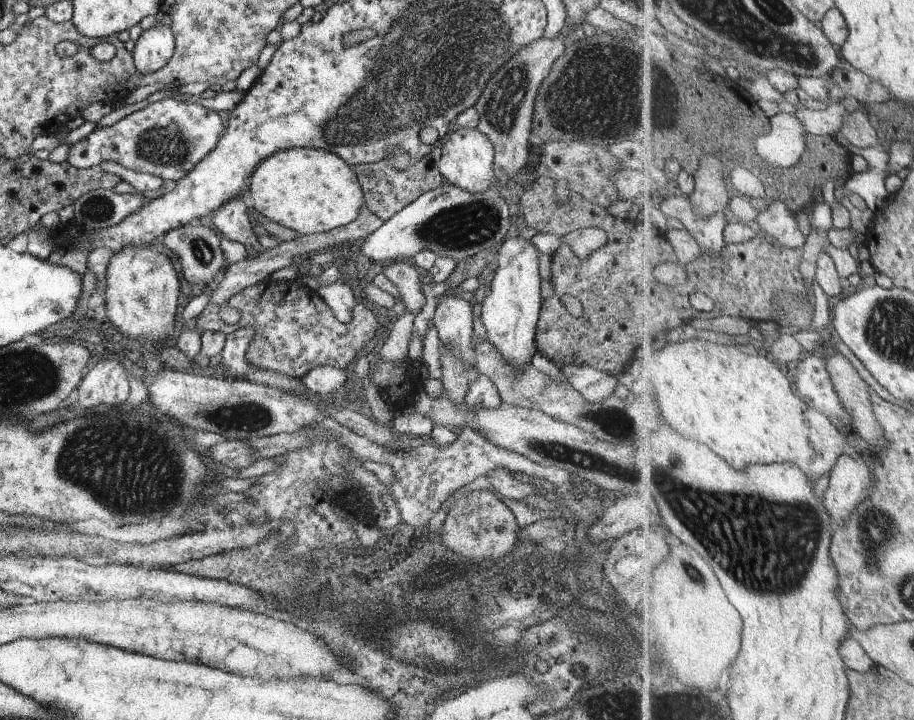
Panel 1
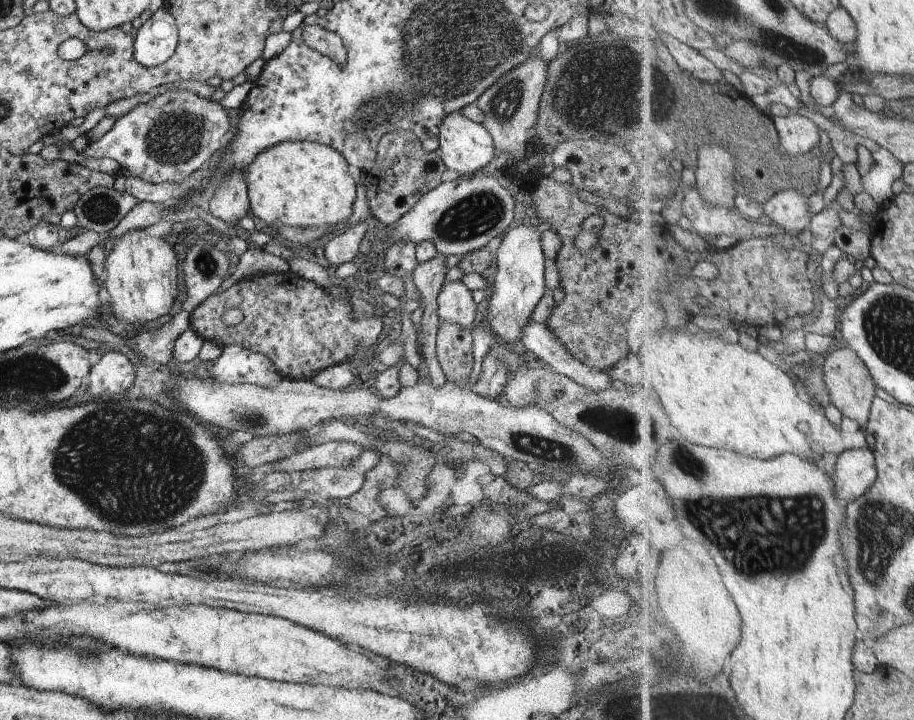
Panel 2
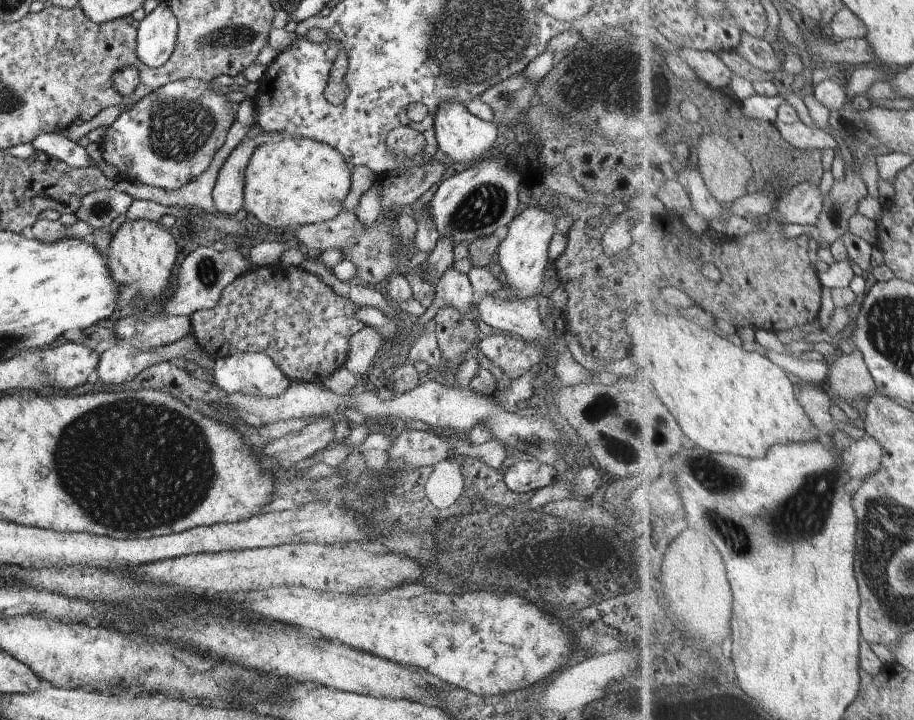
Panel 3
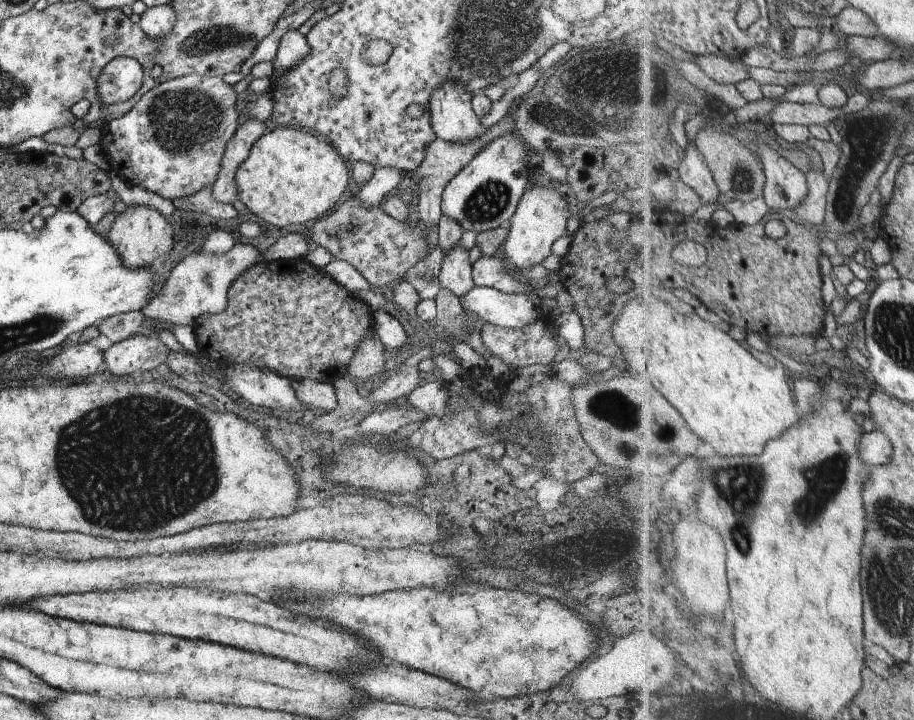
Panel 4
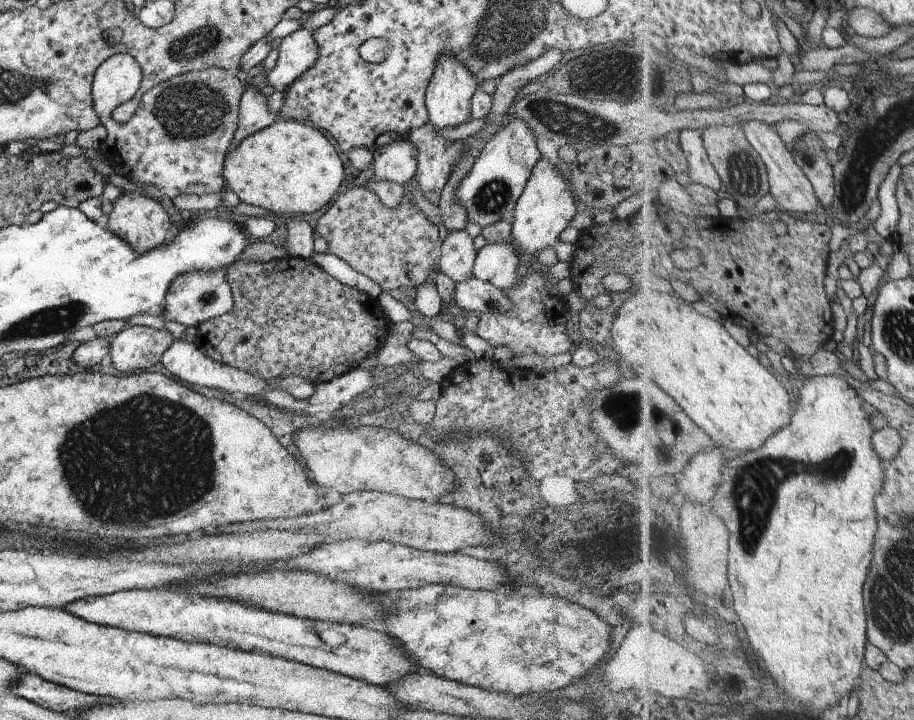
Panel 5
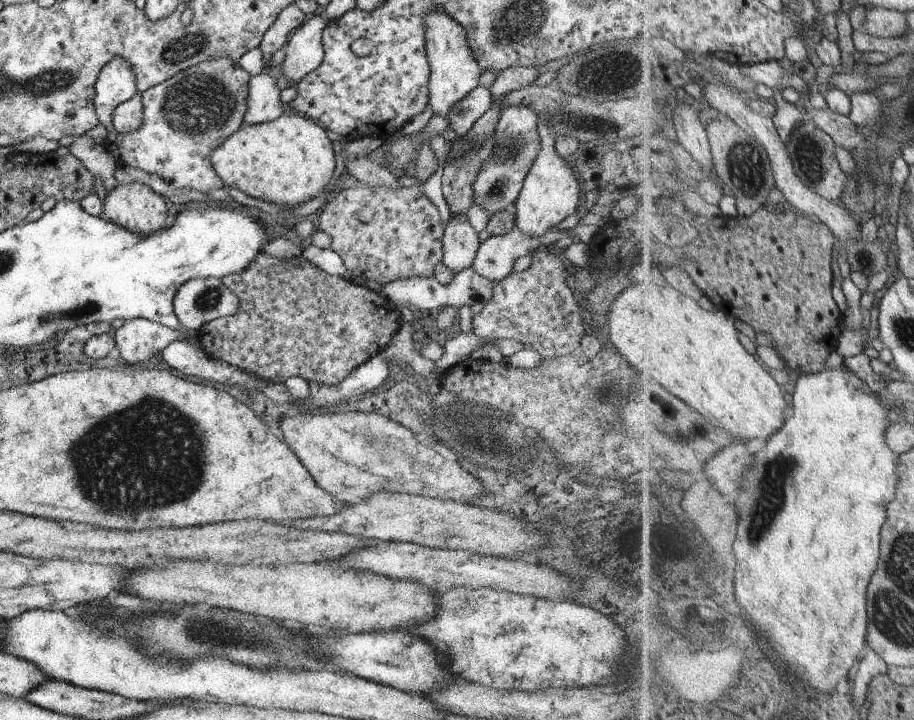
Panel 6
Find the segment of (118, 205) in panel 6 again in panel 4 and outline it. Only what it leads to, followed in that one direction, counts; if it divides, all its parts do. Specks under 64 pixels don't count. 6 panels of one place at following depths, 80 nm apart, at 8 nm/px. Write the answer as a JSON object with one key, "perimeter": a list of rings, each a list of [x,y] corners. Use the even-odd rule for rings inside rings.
{"perimeter":[[[147,205],[125,207],[125,210],[114,216],[106,235],[111,246],[120,254],[124,265],[131,270],[135,267],[151,269],[155,264],[160,264],[168,258],[169,250],[172,249],[173,244],[170,223],[154,207]]]}

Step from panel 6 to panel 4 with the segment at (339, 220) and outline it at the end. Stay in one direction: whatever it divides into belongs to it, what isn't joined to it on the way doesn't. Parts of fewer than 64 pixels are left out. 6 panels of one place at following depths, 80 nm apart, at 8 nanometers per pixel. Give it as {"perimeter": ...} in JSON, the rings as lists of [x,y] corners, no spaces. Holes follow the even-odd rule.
{"perimeter":[[[355,195],[339,200],[337,209],[319,217],[310,229],[315,244],[322,246],[333,258],[350,264],[375,288],[405,281],[405,272],[431,252],[426,231],[414,218],[401,222],[386,214],[381,206],[363,206]]]}

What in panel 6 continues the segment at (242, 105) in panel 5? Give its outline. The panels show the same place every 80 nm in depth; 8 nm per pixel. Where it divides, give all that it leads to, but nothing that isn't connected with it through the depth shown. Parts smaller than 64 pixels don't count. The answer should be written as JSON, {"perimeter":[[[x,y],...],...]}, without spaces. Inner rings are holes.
{"perimeter":[[[266,68],[263,74],[249,76],[243,125],[269,122],[287,111],[279,100],[278,77],[271,68]]]}

